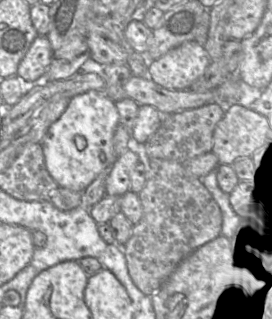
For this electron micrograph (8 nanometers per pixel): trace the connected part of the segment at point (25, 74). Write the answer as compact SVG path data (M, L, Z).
M37 35L19 63L16 75L26 84L38 83L45 78L52 58L53 50L47 36Z

